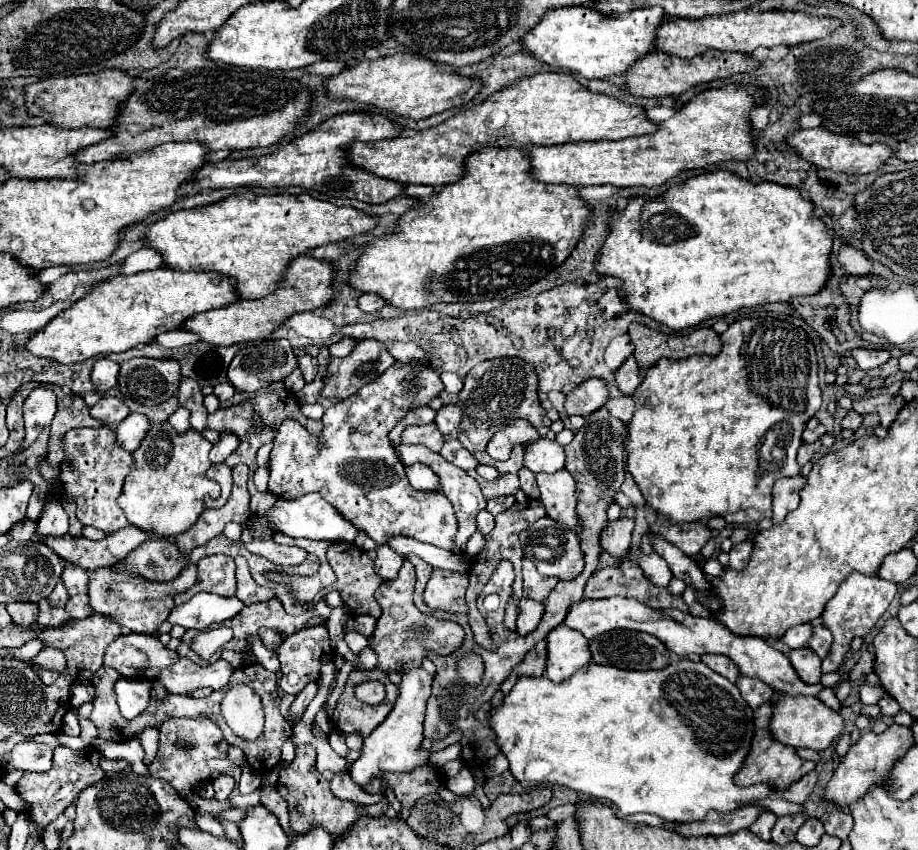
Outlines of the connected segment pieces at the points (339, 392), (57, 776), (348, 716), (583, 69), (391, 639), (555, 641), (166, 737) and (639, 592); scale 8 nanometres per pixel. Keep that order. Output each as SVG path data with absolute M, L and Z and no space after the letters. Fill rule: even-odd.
M359 340L355 350L345 358L331 358L321 396L331 400L345 400L355 394L363 384L381 376L395 358L377 340Z
M55 748L53 754L53 766L49 772L25 772L23 778L17 782L17 792L21 794L21 798L25 802L31 804L29 816L35 824L39 824L41 828L45 828L49 822L53 822L59 814L63 814L63 810L73 804L73 800L79 796L79 792L91 784L95 784L97 780L101 780L105 776L103 768L99 768L99 760L101 754L95 748L83 748L83 750L71 750L71 748Z
M353 670L347 678L343 694L339 696L339 700L335 704L333 724L337 730L341 730L345 734L359 732L363 736L369 736L371 730L375 730L387 718L397 696L399 696L399 688L389 680L387 674L361 674L359 670ZM363 680L379 680L385 684L387 696L377 708L359 708L357 706L357 698L353 696L353 686Z
M565 6L549 10L541 20L521 38L525 54L561 70L583 78L607 78L621 76L635 60L653 52L655 28L665 22L665 14L659 6L639 8L621 16L601 14L585 6Z
M405 559L403 568L399 570L399 576L395 580L385 580L379 586L379 592L375 592L375 598L381 604L383 614L377 620L375 634L369 638L369 646L377 652L377 656L379 656L377 666L383 672L393 672L393 670L405 672L411 668L421 668L421 662L427 656L427 652L437 652L437 654L447 656L465 638L463 628L457 622L437 620L431 614L423 614L413 604L415 581L415 568Z
M561 624L547 636L545 676L549 680L563 682L589 662L591 662L589 642L581 632L575 632Z
M205 716L199 718L169 718L161 724L161 746L153 766L149 772L153 778L165 778L173 784L173 788L185 798L191 792L195 782L209 780L211 770L207 768L209 758L225 758L227 756L227 742L221 730L207 720Z
M623 558L617 566L597 570L585 584L585 598L611 598L611 596L635 598L641 604L647 604L649 608L655 608L655 610L669 610L669 608L687 610L687 604L685 604L683 596L675 596L667 588L659 588L659 586L651 584L649 578L643 574L643 570L629 558Z

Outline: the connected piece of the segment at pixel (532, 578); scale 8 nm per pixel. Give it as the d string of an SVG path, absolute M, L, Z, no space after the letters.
M523 560L523 598L545 602L559 578L541 576L531 560Z

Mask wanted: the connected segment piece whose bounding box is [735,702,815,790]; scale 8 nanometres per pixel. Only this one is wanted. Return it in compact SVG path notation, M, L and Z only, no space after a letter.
M767 702L755 710L755 736L753 736L753 744L751 744L747 762L739 770L739 776L735 776L737 786L753 786L759 782L769 782L769 784L775 784L775 790L785 790L791 782L797 782L799 778L803 778L805 774L809 774L815 768L815 764L801 758L793 746L783 746L781 742L777 742L771 736L771 732L769 732L771 714L773 714L773 702Z

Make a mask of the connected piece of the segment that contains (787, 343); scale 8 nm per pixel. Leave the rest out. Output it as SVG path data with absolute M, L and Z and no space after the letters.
M745 318L745 320L735 320L729 324L727 332L721 334L721 352L717 356L689 356L685 360L669 360L663 358L659 360L653 368L647 370L641 386L635 390L631 396L635 402L635 414L631 422L627 424L629 438L625 444L627 452L627 472L633 476L635 484L639 486L645 502L657 510L661 516L671 520L673 524L681 522L697 522L713 516L723 516L727 524L757 524L761 518L771 516L771 490L773 482L783 476L799 476L801 466L797 464L797 448L803 444L803 430L805 424L811 416L817 414L821 408L821 388L819 388L819 378L817 378L817 352L813 342L809 340L807 332L803 328L797 328L789 322L775 320L775 318Z

